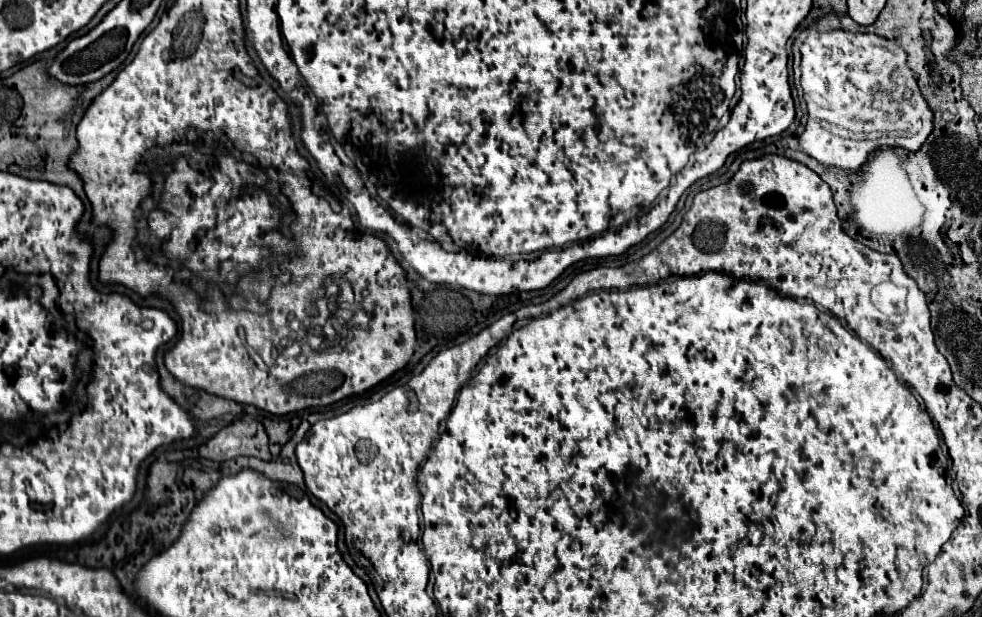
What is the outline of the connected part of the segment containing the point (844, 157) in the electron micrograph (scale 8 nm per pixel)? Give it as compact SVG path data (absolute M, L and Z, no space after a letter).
M812 31L800 45L804 71L802 91L808 107L808 123L800 135L800 151L814 157L822 165L858 173L870 153L882 147L902 147L916 153L934 129L932 109L928 107L914 71L908 67L906 53L892 41L872 33L850 31Z

